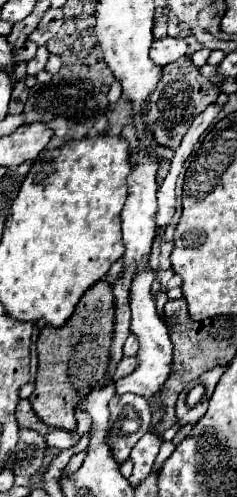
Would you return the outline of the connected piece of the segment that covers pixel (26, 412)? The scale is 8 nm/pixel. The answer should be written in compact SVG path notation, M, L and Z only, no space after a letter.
M28 399L20 401L18 403L18 409L16 409L16 419L18 419L18 425L20 427L26 427L26 429L32 429L32 431L38 431L40 435L48 435L50 433L50 427L38 419L38 415L34 413L32 405Z

